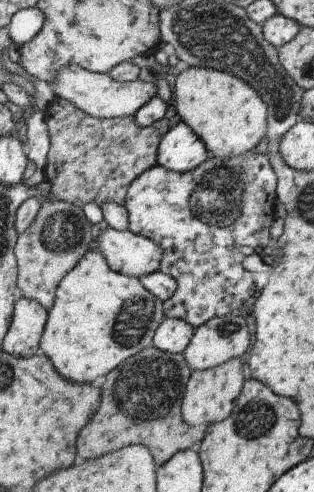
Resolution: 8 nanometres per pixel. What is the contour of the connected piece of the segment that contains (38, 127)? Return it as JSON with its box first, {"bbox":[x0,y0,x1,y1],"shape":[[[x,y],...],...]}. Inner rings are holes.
{"bbox":[23,106,48,185],"shape":[[[33,106],[31,114],[26,119],[25,125],[26,155],[27,160],[35,164],[35,171],[29,179],[23,182],[26,185],[36,185],[44,180],[42,175],[42,166],[45,164],[48,154],[48,132],[44,121],[44,113]]]}

